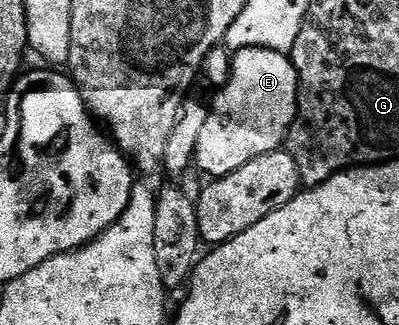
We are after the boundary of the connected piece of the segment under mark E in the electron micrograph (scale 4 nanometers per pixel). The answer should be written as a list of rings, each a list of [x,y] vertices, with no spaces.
[[[246,48],[245,50],[237,50],[231,55],[230,69],[228,72],[228,81],[223,86],[215,91],[216,99],[210,102],[210,109],[206,116],[206,122],[202,127],[202,132],[199,133],[194,166],[202,173],[208,174],[209,179],[221,178],[230,172],[238,172],[238,168],[242,168],[242,164],[250,164],[250,160],[254,160],[254,156],[266,156],[266,152],[274,152],[281,149],[285,145],[288,130],[292,126],[292,121],[296,118],[296,97],[298,96],[298,76],[296,69],[292,63],[291,57],[283,50],[267,50],[266,48]]]

